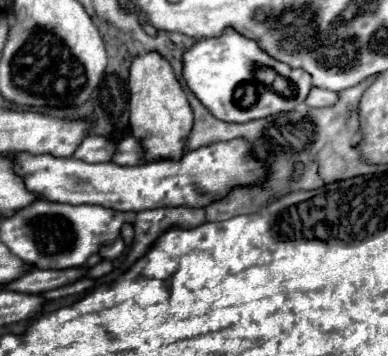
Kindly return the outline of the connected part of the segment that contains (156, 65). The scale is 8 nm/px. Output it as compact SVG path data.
M146 52L132 60L130 66L130 128L136 138L142 140L148 160L180 158L184 154L184 140L192 130L192 110L174 76L174 70L166 58L158 52Z

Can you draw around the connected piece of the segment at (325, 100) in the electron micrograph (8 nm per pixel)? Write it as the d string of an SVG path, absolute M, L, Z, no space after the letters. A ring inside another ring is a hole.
M312 88L312 92L308 94L306 104L308 106L316 106L316 108L324 108L324 106L332 106L336 104L338 94L330 92L330 90L322 90L322 88Z

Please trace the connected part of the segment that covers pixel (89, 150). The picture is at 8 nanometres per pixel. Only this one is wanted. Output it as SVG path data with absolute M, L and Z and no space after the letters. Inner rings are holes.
M88 136L84 138L84 142L80 144L80 148L74 152L74 158L90 162L90 164L98 164L98 162L110 162L114 152L116 152L116 142L108 136Z

